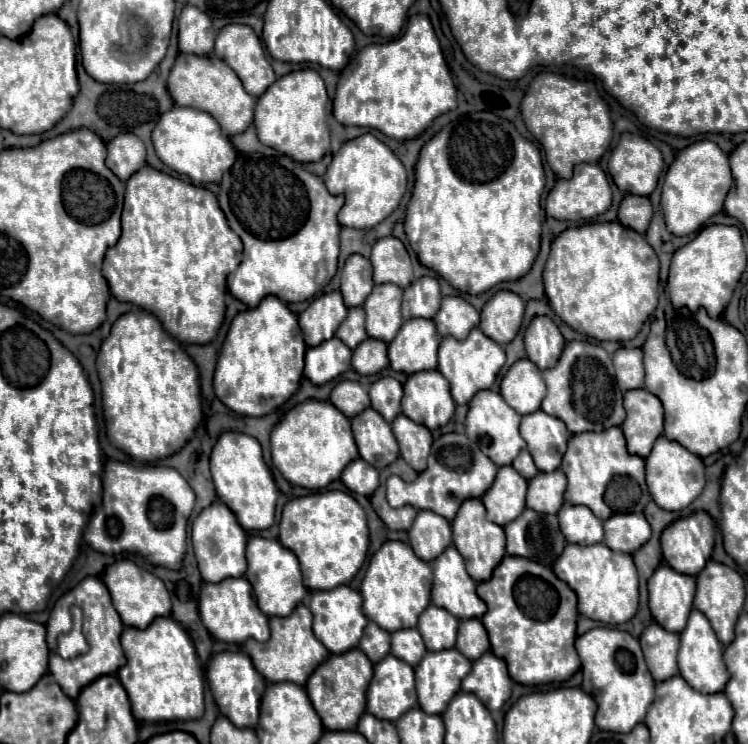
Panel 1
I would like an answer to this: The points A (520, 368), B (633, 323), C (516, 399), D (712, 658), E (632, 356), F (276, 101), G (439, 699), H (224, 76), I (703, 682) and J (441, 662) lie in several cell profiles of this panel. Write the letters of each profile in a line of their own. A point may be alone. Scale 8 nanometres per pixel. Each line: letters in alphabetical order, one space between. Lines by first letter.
A C
B
D I
E
F
G J
H

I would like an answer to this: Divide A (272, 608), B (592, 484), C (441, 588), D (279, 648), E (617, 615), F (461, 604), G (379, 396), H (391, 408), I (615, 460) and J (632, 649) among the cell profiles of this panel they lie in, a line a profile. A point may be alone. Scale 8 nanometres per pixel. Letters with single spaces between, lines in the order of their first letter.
A
B I
C F
D
E
G H
J

